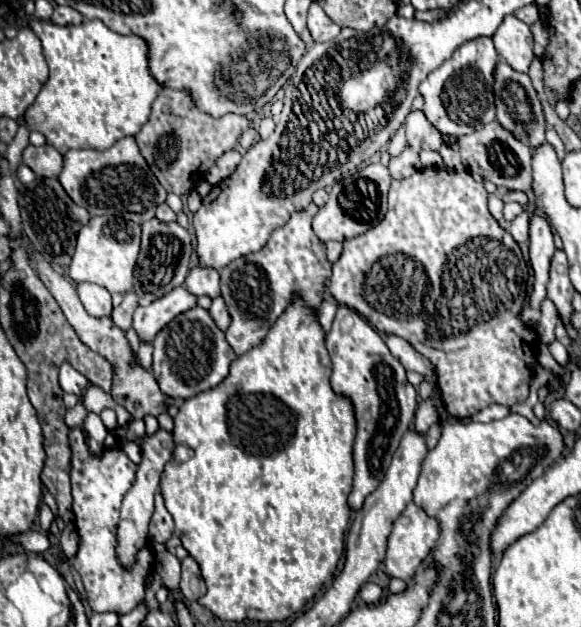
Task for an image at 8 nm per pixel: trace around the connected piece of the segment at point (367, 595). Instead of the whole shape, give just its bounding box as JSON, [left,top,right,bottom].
[359,583,382,605]

